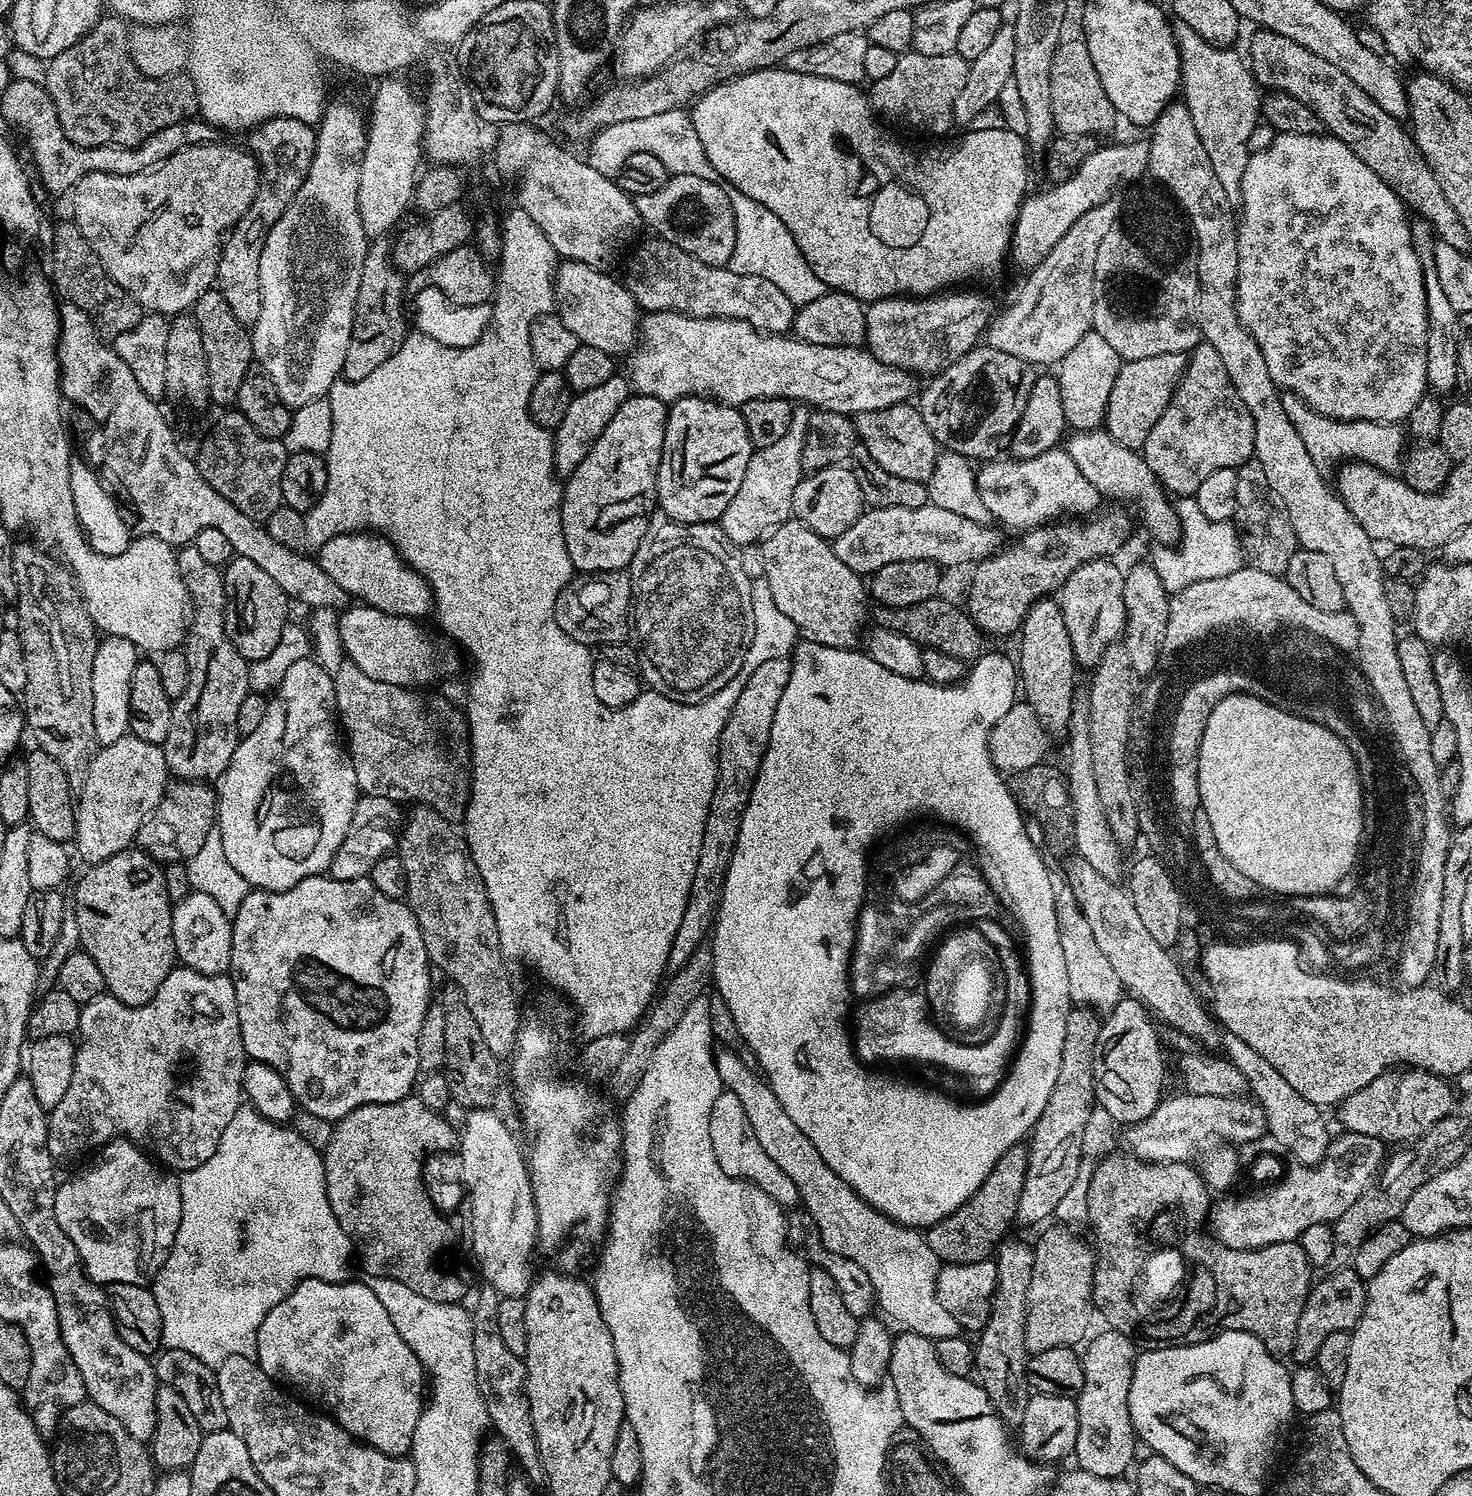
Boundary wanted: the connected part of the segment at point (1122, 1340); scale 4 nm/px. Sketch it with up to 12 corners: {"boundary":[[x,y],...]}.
{"boundary":[[1100,1332],[1082,1352],[1074,1460],[1123,1477],[1138,1433],[1128,1402],[1138,1348]]}

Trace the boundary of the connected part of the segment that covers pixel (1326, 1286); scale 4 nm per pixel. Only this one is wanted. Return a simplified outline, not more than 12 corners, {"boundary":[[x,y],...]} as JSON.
{"boundary":[[1350,1266],[1308,1292],[1291,1359],[1311,1365],[1329,1334],[1362,1318],[1365,1281]]}

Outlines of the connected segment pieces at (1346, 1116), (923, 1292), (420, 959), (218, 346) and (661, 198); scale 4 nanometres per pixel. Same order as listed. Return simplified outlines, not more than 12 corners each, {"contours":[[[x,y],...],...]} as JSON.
{"contours":[[[1389,1070],[1338,1105],[1340,1128],[1392,1146],[1454,1107],[1447,1079]],[[739,1051],[720,1083],[794,1182],[831,1255],[858,1262],[889,1321],[961,1335],[925,1233],[883,1216],[822,1162]],[[250,890],[249,1061],[333,1122],[421,1075],[433,969],[404,900]],[[219,287],[194,305],[211,403],[232,406],[254,368],[252,333]],[[669,175],[635,197],[661,240],[710,266],[734,254],[734,210],[715,180]]]}

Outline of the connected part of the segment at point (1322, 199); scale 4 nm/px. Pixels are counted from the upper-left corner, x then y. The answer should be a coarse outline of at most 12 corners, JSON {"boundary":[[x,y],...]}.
{"boundary":[[1331,134],[1249,155],[1236,309],[1335,420],[1429,391],[1396,192]]}

